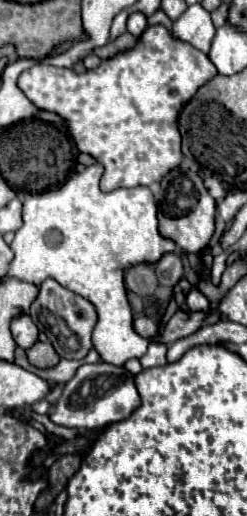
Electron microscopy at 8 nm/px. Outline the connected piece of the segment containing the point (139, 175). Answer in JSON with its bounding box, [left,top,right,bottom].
[17,24,217,192]

